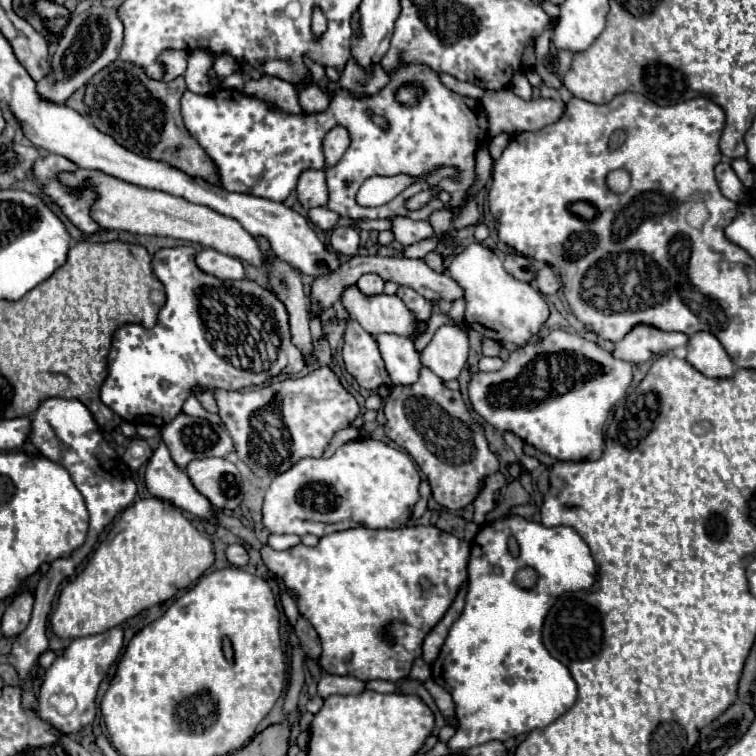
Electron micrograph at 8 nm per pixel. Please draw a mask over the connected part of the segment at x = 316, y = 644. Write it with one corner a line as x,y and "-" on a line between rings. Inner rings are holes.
299,616
295,632
299,636
299,642
301,642
301,648
305,650
305,654
317,662
321,656
321,640
319,640
319,634
315,632
315,628
309,624
307,618

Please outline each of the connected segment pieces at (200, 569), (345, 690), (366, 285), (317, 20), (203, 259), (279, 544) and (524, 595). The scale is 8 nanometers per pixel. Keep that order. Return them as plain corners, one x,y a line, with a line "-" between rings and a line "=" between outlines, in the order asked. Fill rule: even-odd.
159,498
139,500
123,510
115,526
109,530
107,538
93,552
83,572
77,574
75,580
61,590
57,612
53,610
53,614
49,616
51,632
59,638
81,638
119,626
141,610
161,604
173,598
179,590
191,586
213,564
213,560
215,556
211,540
203,536
187,518
183,518
183,514
171,502
163,502
=
323,674
317,686
321,698
327,698
331,694
359,694
363,690
365,690
365,682
353,676
335,676
335,674
=
363,274
357,280
357,288
365,294
365,296
377,296
383,292
383,278
375,276
375,274
=
315,8
312,13
311,32
315,38
319,38
323,32
327,30
327,19
323,16
323,12
319,8
=
213,248
201,250
195,256
195,260
197,260
197,266
203,268
203,272
219,276
223,280
241,280
245,276
243,264
237,258
221,254
221,252
213,250
=
271,534
267,544
269,544
273,550
283,552
283,550
289,550
289,548
301,544
301,538
295,536
295,534
=
509,514
497,522
483,524
471,542
469,558
469,592
461,616
449,630
449,636
439,652
439,658
431,664
433,680
443,686
457,706
457,732
449,738
447,746
453,750
473,748
489,740
507,740
519,734
527,734
537,728
545,728
567,712
577,698
577,684
567,666
555,660
541,640
541,630
549,608
565,592
587,590
593,586
597,566
593,562
591,550
581,540
581,536
569,526
547,528
539,522
529,522
521,516
-
515,538
519,544
519,556
511,556
509,540
-
523,566
537,570
539,580
533,590
519,588
513,578

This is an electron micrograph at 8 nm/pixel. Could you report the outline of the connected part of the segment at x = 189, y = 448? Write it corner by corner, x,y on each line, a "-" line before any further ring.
183,412
161,430
161,436
179,468
185,468
195,458
223,458
233,450
231,436
227,436
223,424
211,424

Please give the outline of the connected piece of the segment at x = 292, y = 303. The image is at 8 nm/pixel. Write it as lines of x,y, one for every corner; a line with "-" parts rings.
271,256
271,264
275,264
275,268
267,272
271,290
275,292
275,296
283,300
283,304
287,304
287,312
291,320
291,334
295,336
295,344
303,348
303,354
307,356
307,362
309,362
313,360
313,342
311,342
311,332
309,332
307,298
303,292
299,272
295,272
289,264
283,264
283,260
275,260
275,256

